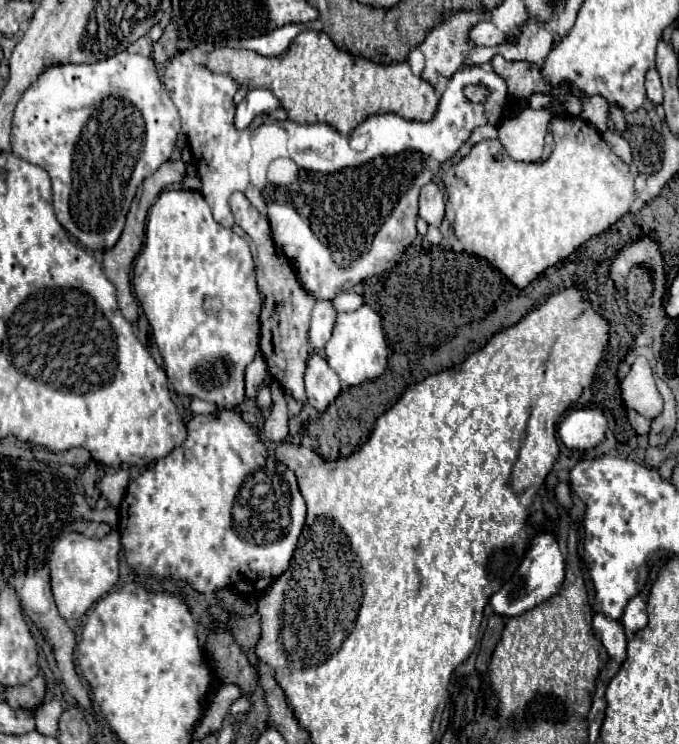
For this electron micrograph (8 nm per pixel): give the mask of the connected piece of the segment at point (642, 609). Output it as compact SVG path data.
M634 597L634 599L626 605L620 621L622 621L624 629L628 629L628 631L632 631L632 633L638 633L640 629L644 629L646 623L648 623L646 603L644 603L640 597Z

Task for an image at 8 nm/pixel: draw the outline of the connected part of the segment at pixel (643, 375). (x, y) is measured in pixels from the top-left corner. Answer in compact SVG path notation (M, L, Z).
M636 357L630 373L622 379L622 399L626 407L644 417L658 417L662 411L662 397L656 391L654 375L644 357Z

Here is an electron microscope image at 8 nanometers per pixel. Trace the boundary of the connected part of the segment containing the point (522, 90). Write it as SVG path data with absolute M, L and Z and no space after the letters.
M494 55L492 59L494 71L506 81L508 93L516 99L528 99L532 93L548 93L550 83L544 81L544 89L540 89L540 67L528 61L506 61L502 55Z

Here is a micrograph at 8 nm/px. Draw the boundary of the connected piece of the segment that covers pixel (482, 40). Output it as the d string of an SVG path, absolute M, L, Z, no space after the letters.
M480 21L476 23L470 33L468 33L468 41L474 43L474 45L488 45L488 47L494 47L498 45L500 41L506 41L506 39L512 39L516 37L516 29L512 33L502 33L498 31L490 21Z

